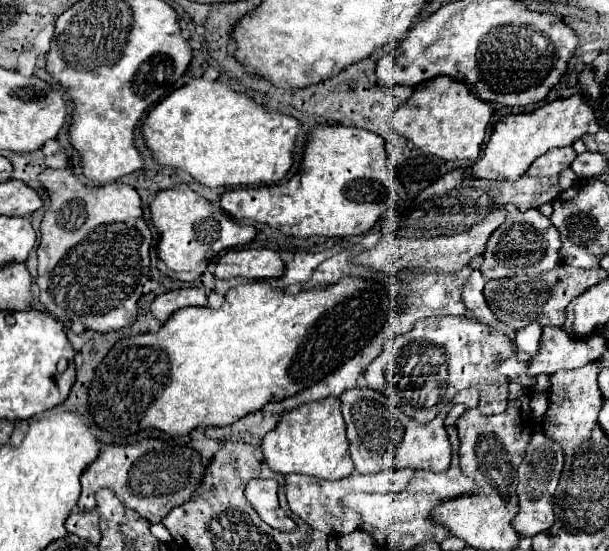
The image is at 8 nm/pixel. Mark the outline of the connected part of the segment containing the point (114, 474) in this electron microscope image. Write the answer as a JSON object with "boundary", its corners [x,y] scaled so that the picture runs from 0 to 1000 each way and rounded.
{"boundary":[[[238,795],[225,806],[189,809],[176,806],[166,813],[159,835],[146,842],[133,860],[133,900],[126,911],[130,929],[146,929],[156,922],[156,893],[163,886],[182,886],[202,918],[218,922],[225,933],[238,936],[248,947],[268,944],[278,926],[294,918],[300,907],[310,907],[317,889],[333,868],[333,846],[323,842],[327,824],[310,809],[291,809],[284,802]]]}

